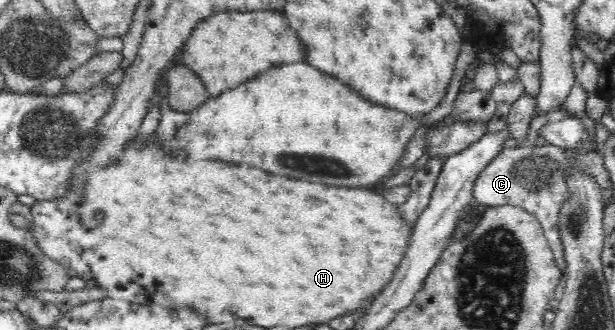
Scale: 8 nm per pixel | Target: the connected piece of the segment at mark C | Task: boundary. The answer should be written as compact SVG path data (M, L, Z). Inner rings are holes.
M558 145L502 147L483 166L472 185L474 200L484 206L518 206L536 215L562 270L565 266L563 266L564 261L562 261L557 212L562 201L567 197L566 187L562 180L564 169L565 160L563 160L562 149Z

